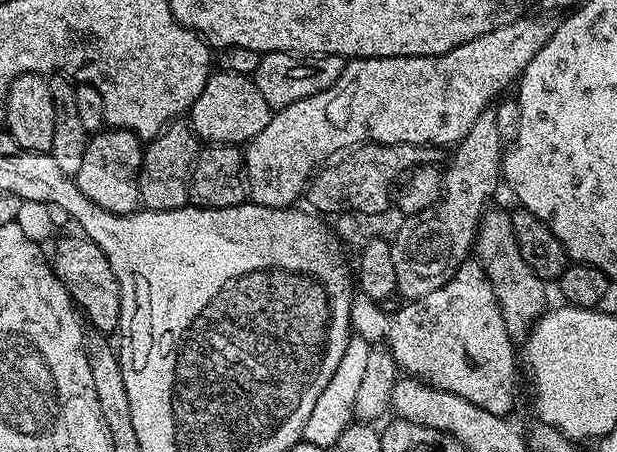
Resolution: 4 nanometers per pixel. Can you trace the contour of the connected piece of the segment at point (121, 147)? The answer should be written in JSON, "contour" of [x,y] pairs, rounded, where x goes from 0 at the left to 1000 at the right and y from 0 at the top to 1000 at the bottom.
{"contour":[[[167,285],[139,316],[136,356],[123,400],[130,425],[182,473],[216,473],[225,462],[224,383],[230,369],[232,316],[216,288]]]}

